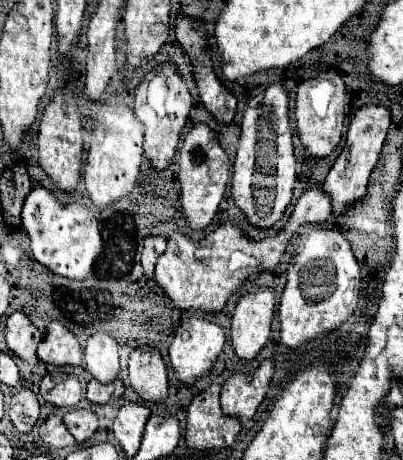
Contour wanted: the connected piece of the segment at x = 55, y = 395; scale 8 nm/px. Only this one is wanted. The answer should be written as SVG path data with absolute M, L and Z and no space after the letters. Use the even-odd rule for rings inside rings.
M56 370L42 378L40 396L58 408L70 410L82 400L82 386L74 374Z

